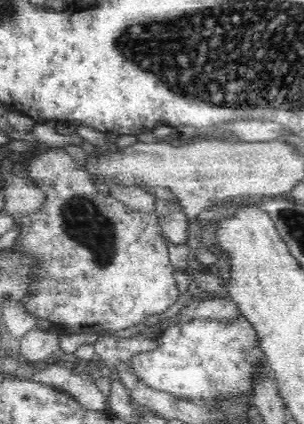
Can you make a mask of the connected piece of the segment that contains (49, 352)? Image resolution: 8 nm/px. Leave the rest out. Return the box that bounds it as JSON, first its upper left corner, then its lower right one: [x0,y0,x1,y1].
[18,328,61,362]

